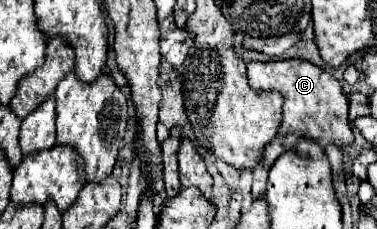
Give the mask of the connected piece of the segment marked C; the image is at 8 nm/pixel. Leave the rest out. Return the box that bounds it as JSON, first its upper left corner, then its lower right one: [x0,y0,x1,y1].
[247,58,353,198]

